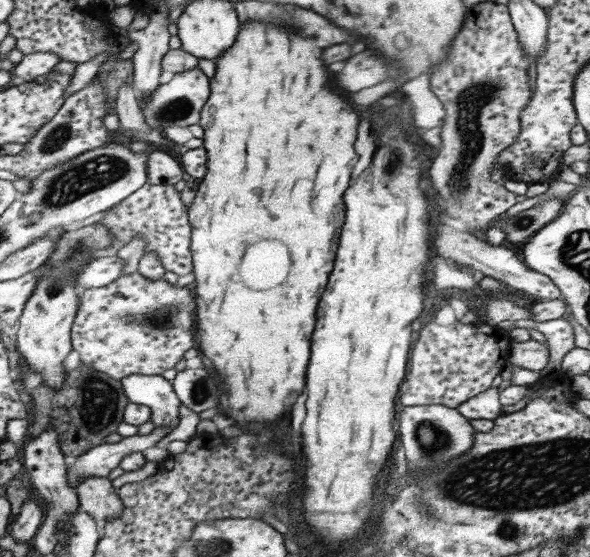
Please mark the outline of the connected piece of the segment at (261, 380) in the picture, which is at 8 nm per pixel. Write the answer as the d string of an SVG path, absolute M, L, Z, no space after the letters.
M245 21L241 23L237 37L231 48L215 59L215 75L209 79L209 97L200 112L199 126L203 129L202 144L206 153L206 171L202 182L194 191L193 201L186 208L190 225L189 251L192 261L192 272L195 286L192 289L193 301L197 303L194 321L197 321L194 335L201 341L196 341L200 355L207 355L211 367L221 377L223 385L223 401L225 401L225 415L235 419L237 425L249 425L255 423L259 429L273 427L273 423L265 423L265 419L281 419L285 413L291 411L295 399L301 395L303 389L303 375L305 365L309 359L309 337L315 327L315 309L321 297L321 291L327 283L329 271L333 269L335 249L337 249L337 237L343 223L343 191L347 189L349 173L357 161L357 155L353 151L355 143L355 127L357 127L357 115L349 103L345 103L337 93L333 93L331 85L325 85L329 81L327 69L321 65L319 59L321 47L319 41L295 33L281 31L281 27L271 27L261 21Z

